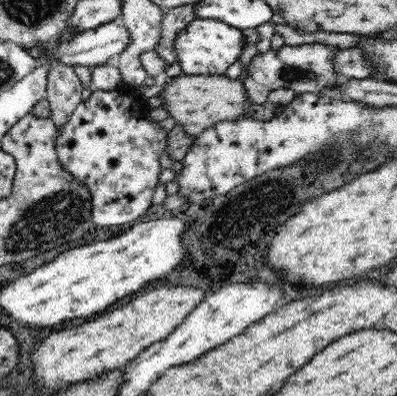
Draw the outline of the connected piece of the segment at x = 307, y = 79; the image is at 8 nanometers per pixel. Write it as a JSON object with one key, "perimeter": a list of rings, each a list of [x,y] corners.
{"perimeter":[[[309,43],[297,46],[284,45],[275,52],[270,49],[252,59],[243,78],[247,100],[253,104],[264,104],[268,95],[277,88],[288,88],[296,94],[312,93],[332,95],[332,90],[341,87],[348,78],[335,69],[338,46],[323,43]]]}

